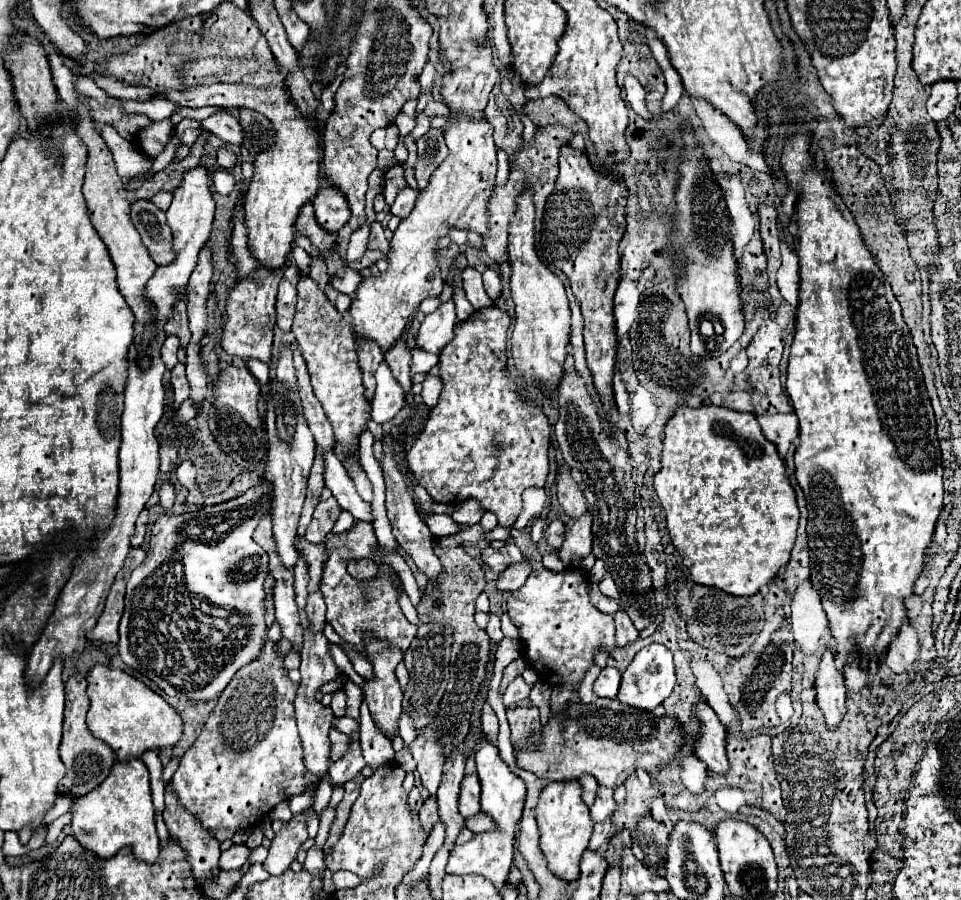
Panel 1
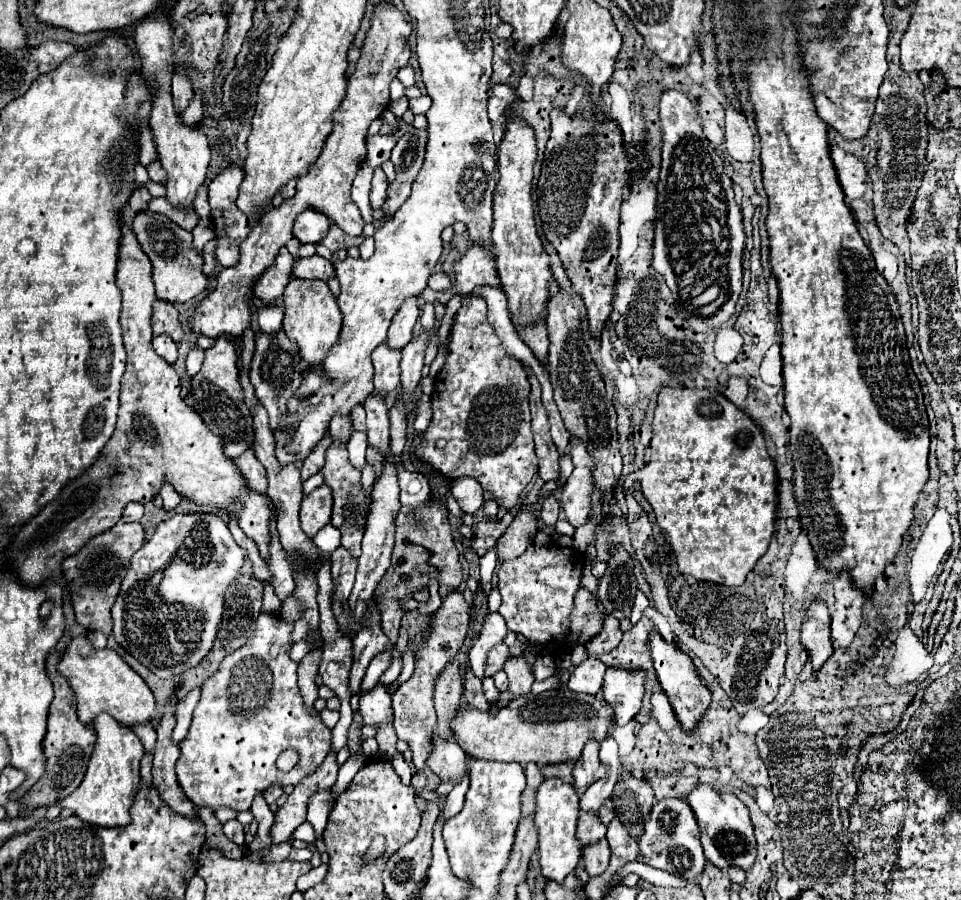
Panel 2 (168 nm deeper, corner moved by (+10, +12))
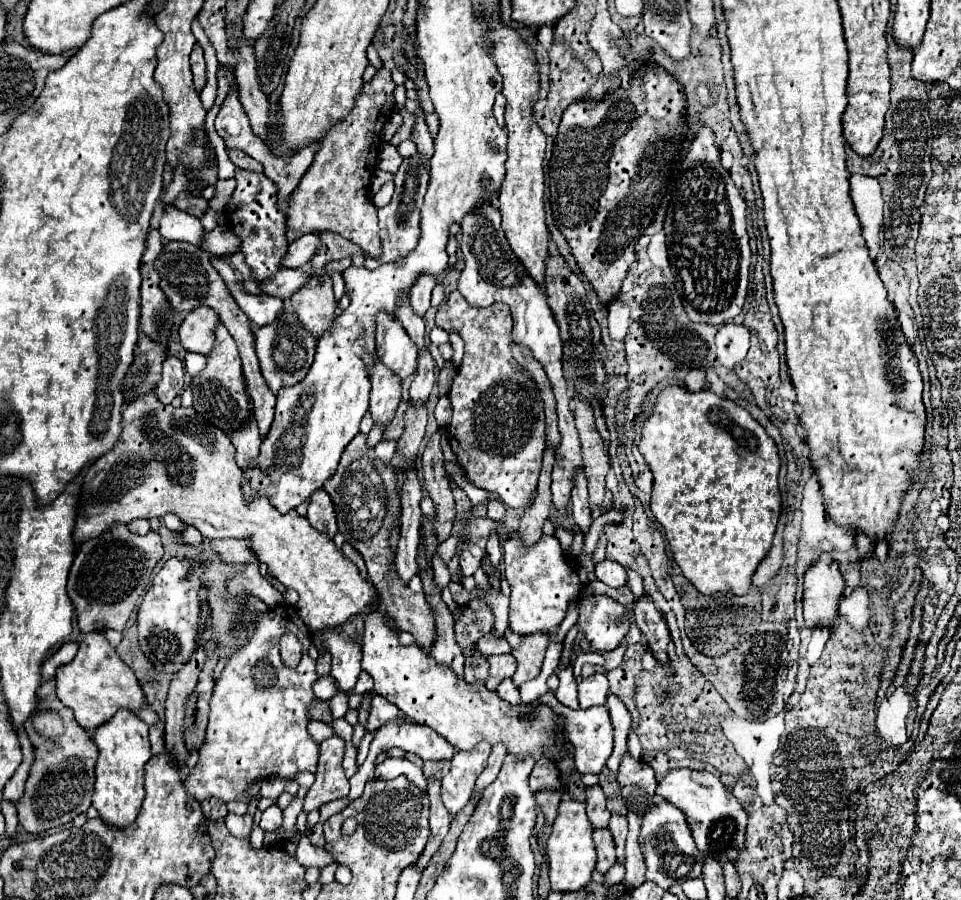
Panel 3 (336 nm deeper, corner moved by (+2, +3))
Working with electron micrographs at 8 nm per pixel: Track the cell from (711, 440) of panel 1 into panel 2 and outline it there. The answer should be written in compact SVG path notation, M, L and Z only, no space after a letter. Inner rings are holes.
M664 386L658 394L658 406L654 410L654 420L652 420L652 440L650 440L650 462L634 472L634 478L642 484L642 494L650 502L658 526L668 534L670 546L674 548L676 562L682 574L694 576L700 582L714 582L714 584L724 584L724 586L740 586L748 572L754 568L756 560L762 558L768 550L770 538L774 534L774 514L776 514L776 470L774 464L768 456L766 442L762 430L746 416L746 412L738 410L728 398L724 398L720 392L712 388L668 388Z

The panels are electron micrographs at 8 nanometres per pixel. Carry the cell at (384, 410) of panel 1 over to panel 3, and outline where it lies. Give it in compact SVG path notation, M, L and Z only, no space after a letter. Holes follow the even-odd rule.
M378 313L376 321L376 353L380 363L394 371L402 381L416 369L416 345L396 317Z

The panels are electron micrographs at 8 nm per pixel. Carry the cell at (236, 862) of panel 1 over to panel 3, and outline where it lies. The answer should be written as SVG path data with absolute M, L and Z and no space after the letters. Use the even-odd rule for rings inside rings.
M228 813L224 819L228 831L238 839L248 839L252 833L252 815L232 815Z

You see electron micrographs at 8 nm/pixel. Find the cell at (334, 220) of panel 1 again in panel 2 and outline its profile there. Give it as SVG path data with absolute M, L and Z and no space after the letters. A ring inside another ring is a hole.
M304 210L300 216L296 216L292 234L300 244L316 244L328 234L328 226L330 220L324 218L322 212Z

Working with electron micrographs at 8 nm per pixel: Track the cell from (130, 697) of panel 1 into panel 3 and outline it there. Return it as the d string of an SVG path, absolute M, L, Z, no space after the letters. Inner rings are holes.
M88 633L80 641L76 657L56 671L58 699L74 711L76 721L88 731L96 731L100 725L110 721L118 709L140 711L148 707L146 695L134 675L134 671L116 655L106 641L104 633Z

